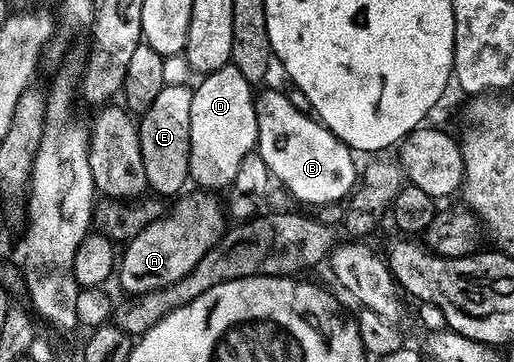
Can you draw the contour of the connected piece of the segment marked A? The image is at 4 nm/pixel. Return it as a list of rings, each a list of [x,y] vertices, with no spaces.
[[[194,191],[191,197],[186,196],[179,196],[161,221],[144,227],[140,235],[125,242],[123,249],[126,250],[123,253],[121,250],[120,260],[116,265],[116,281],[118,277],[119,283],[127,289],[127,294],[151,293],[184,279],[184,275],[188,275],[188,271],[192,271],[192,267],[196,267],[196,263],[204,259],[207,251],[222,236],[224,209],[223,206],[222,209],[218,206],[218,201],[214,198],[217,196],[206,191]]]

